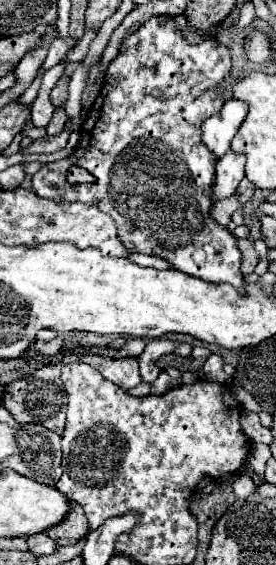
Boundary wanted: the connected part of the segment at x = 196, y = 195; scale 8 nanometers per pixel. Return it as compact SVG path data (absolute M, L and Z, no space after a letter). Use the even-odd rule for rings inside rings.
M161 16L149 18L141 28L137 28L133 34L129 34L129 36L123 38L119 54L109 62L101 94L97 96L95 104L85 114L85 122L83 122L81 132L79 132L81 138L79 138L77 148L73 150L73 154L67 156L67 158L63 158L63 160L45 164L37 174L33 174L33 190L41 198L49 198L49 200L55 200L55 202L67 202L67 204L69 202L83 202L83 204L93 204L101 212L109 214L117 222L119 238L121 238L121 242L123 242L123 246L127 250L149 254L149 256L157 256L157 258L165 258L173 268L183 270L183 272L187 272L187 274L191 274L195 278L201 278L201 280L211 282L211 284L223 284L223 282L227 282L227 284L233 284L237 288L237 292L247 294L247 282L245 282L245 276L241 274L241 258L243 256L241 256L241 250L237 248L237 238L235 238L235 234L227 226L221 226L211 216L211 206L215 204L215 200L213 200L213 182L215 182L215 164L217 164L217 158L215 158L215 154L201 140L201 124L203 124L203 120L209 118L211 114L215 114L223 106L223 102L225 102L223 96L221 96L221 92L219 92L219 84L223 82L223 78L229 76L229 72L231 72L231 54L229 54L229 48L223 46L221 42L217 42L217 38L207 38L207 40L203 40L199 44L189 44L185 40L185 36L181 34L181 30L177 28L173 16L167 16L165 20ZM71 166L81 166L81 168L89 170L95 176L95 182L91 182L91 184L69 184L67 178L65 178L65 174L67 174L67 170Z

